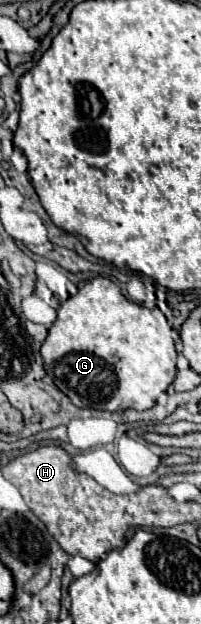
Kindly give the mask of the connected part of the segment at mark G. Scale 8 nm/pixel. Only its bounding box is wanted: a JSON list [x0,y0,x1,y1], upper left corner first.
[41,276,177,412]

